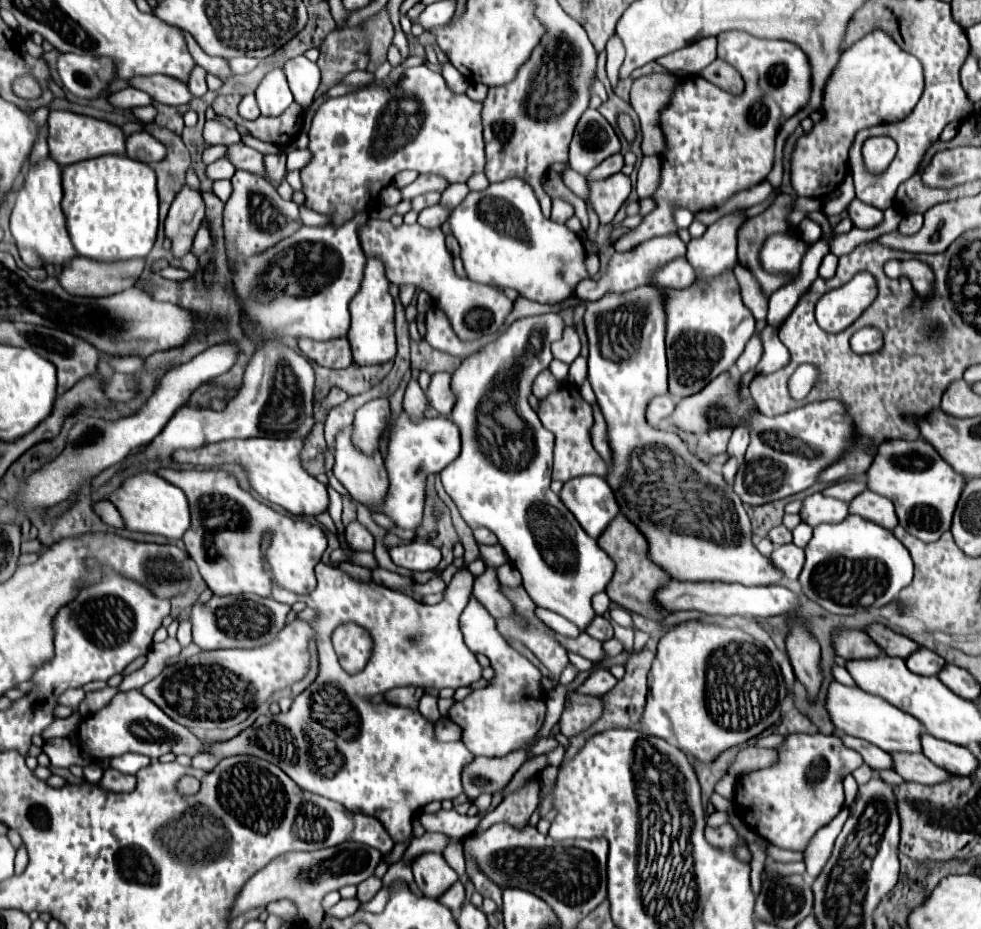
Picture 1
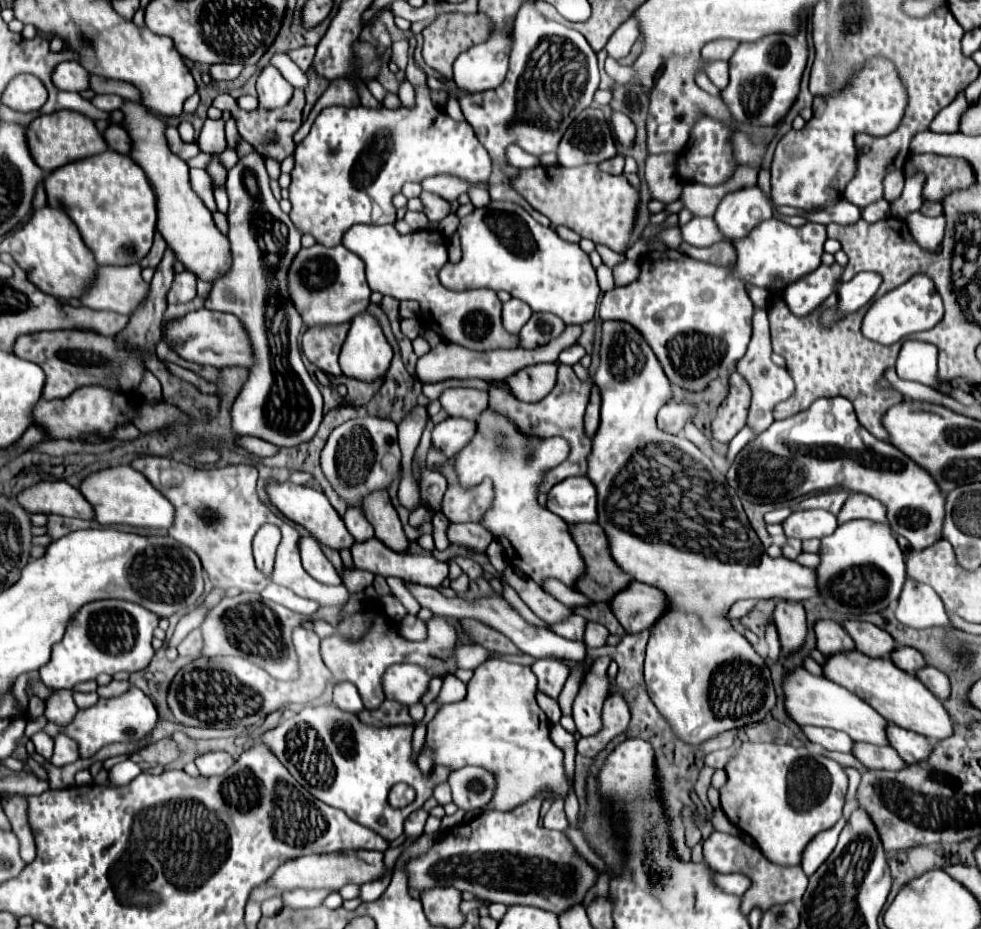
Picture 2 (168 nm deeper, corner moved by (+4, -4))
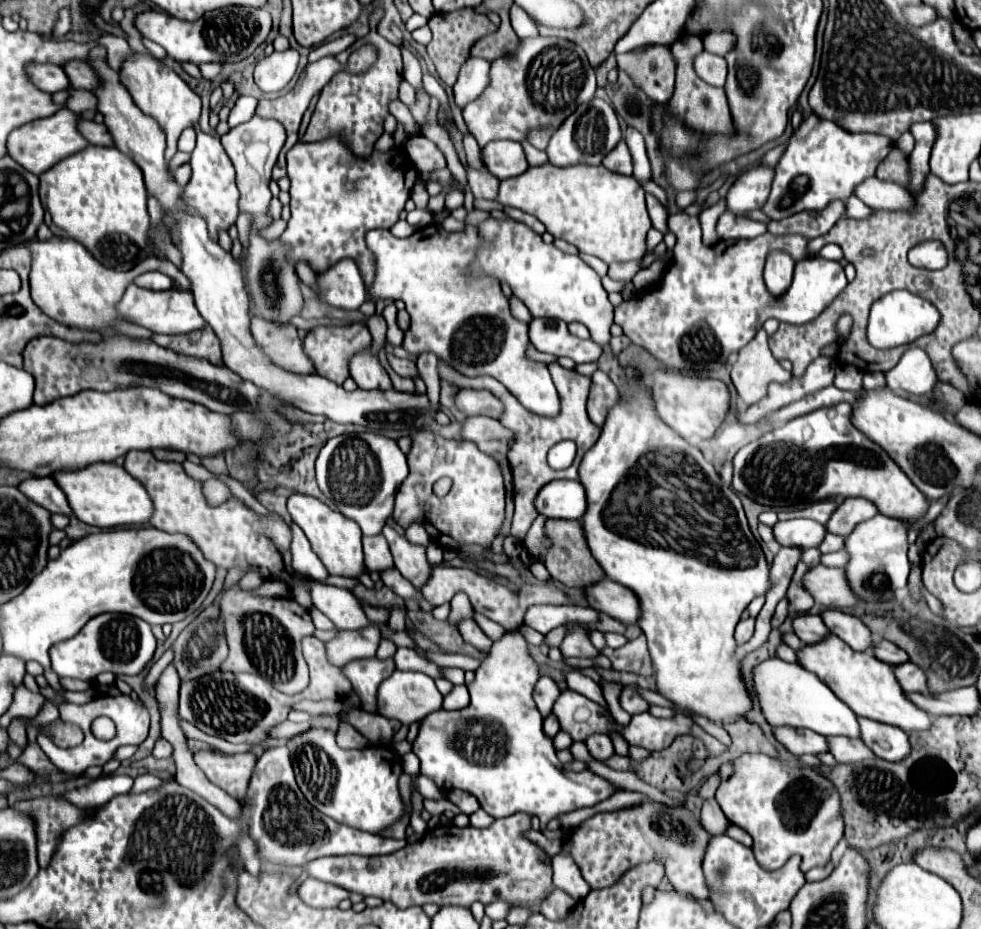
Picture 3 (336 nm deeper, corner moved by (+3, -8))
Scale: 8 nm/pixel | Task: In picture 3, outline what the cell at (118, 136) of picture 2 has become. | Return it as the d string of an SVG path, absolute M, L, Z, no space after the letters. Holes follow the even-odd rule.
M81 119L77 123L77 129L91 145L103 145L103 147L113 145L113 139L111 139L111 135L109 135L109 131L107 131L107 127L103 123Z

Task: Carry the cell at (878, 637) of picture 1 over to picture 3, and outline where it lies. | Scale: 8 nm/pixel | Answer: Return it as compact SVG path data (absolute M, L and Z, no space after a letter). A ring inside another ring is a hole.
M825 609L821 613L823 623L827 625L827 629L841 637L851 649L855 651L867 651L873 647L873 635L871 631L861 623L861 619L841 613L837 609Z

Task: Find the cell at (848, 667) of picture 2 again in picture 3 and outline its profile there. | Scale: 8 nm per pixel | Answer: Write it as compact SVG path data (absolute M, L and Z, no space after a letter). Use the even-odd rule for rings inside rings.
M827 635L823 641L815 645L805 645L797 651L797 663L803 665L805 669L813 671L819 675L819 679L831 687L831 691L857 715L887 723L893 727L903 729L905 733L919 731L919 729L929 729L931 725L931 715L915 707L903 693L901 685L895 681L893 667L879 661L873 653L869 651L853 651L845 641L841 641L837 635Z

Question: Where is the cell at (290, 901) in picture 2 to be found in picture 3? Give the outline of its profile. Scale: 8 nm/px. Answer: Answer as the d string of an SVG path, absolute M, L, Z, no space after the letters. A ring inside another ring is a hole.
M313 877L305 879L299 885L299 897L311 907L337 907L349 895L351 895L349 891Z

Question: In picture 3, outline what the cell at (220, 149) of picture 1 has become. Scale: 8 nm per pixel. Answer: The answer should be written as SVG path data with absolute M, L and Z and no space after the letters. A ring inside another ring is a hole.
M135 53L133 57L129 57L121 71L121 81L123 85L129 89L135 105L149 117L153 117L157 121L157 125L161 127L161 131L167 137L167 149L165 149L165 159L171 161L171 157L177 153L177 139L181 135L183 129L193 127L199 121L199 113L201 113L201 99L197 93L191 91L191 87L169 67L161 65L159 59L151 57L151 55L141 55Z

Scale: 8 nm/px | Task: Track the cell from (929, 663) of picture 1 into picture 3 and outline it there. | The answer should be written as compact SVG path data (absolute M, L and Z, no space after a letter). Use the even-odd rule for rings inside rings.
M879 639L873 643L873 655L879 661L889 663L889 665L899 665L899 663L909 661L909 657L907 657L907 653L903 653L903 649L899 649L897 645L893 645L891 641L885 641L885 639Z

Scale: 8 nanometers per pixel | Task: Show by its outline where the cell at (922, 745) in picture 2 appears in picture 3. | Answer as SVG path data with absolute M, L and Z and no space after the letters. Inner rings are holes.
M857 717L859 719L859 729L861 729L861 741L881 759L887 761L901 761L907 757L909 741L907 733L885 723L871 721L867 717Z

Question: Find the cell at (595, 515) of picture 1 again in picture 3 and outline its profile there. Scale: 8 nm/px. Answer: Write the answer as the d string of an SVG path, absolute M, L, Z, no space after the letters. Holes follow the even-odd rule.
M551 481L535 497L539 515L553 519L581 519L587 509L585 489L579 481Z

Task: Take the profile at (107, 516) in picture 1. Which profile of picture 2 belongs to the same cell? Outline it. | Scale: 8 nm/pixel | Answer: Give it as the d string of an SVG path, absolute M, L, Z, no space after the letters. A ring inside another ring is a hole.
M46 481L46 485L34 485L34 489L26 489L26 493L18 495L18 505L28 513L56 513L94 521L94 507L66 481Z

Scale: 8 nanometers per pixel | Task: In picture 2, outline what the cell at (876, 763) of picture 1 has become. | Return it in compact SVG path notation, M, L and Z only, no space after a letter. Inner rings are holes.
M804 727L804 733L808 735L808 739L812 743L818 743L818 745L822 745L828 751L852 753L852 749L854 749L854 741L842 731L822 729L822 727Z

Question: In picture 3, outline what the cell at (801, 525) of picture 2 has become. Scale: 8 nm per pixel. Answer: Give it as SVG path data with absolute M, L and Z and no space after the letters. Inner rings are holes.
M789 519L773 525L773 537L781 547L819 547L825 533L825 525L819 525L811 519Z

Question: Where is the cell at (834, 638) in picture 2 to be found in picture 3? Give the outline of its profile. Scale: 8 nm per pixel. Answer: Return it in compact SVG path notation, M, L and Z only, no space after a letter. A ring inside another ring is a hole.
M799 613L799 615L793 615L791 619L791 625L793 625L793 631L795 635L803 641L803 643L819 643L829 631L827 627L823 625L823 619L819 615L809 615L809 613Z

